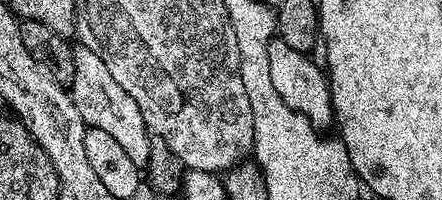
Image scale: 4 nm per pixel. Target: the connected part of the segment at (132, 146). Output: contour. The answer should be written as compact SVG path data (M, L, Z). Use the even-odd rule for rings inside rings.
M82 46L76 47L76 52L71 56L71 64L75 67L75 88L73 95L77 110L81 110L81 118L88 128L106 130L112 138L125 149L125 155L141 170L146 169L149 162L149 146L152 133L147 130L145 118L141 118L141 110L121 86L117 86L117 78L109 74L109 66L101 62L93 50Z

